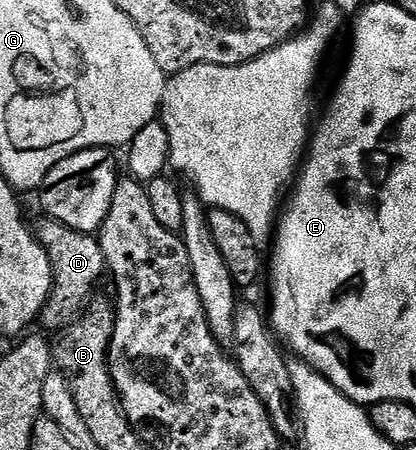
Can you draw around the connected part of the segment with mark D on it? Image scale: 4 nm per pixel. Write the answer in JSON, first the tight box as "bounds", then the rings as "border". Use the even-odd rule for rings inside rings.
{"bounds":[35,217,107,333],"border":[[[41,217],[41,220],[35,223],[35,234],[53,266],[53,292],[47,297],[45,307],[41,310],[39,323],[46,327],[46,332],[60,333],[82,318],[95,294],[93,286],[101,278],[106,278],[107,268],[101,240],[96,234],[76,231],[63,225],[58,219],[48,217]]]}

